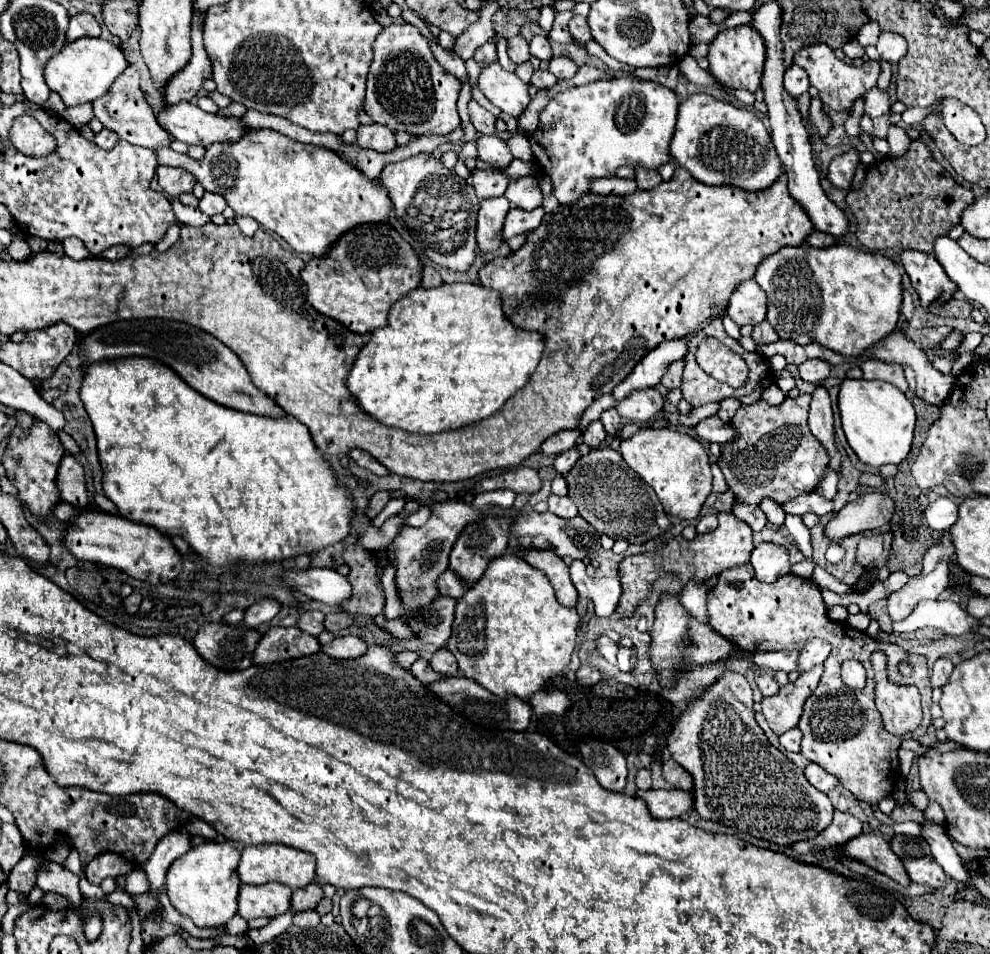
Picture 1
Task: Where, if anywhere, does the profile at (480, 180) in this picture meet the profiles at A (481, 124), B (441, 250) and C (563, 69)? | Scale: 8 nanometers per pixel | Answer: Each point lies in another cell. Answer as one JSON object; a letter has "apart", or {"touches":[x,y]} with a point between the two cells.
{"A":"apart","B":{"touches":[475,193]},"C":"apart"}

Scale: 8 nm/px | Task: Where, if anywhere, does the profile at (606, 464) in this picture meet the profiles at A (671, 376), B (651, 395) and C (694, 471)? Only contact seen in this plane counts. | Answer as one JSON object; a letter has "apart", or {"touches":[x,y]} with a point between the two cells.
{"A":"apart","B":"apart","C":{"touches":[644,481]}}

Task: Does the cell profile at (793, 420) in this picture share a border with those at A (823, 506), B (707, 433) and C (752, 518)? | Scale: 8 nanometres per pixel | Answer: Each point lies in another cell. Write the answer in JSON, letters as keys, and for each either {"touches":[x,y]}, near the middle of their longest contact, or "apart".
{"A":{"touches":[798,496]},"B":{"touches":[734,433]},"C":{"touches":[745,504]}}

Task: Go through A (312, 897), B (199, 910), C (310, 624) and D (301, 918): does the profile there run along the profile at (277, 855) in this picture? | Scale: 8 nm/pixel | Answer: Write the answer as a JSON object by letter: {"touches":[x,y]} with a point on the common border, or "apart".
{"A":{"touches":[305,885]},"B":{"touches":[237,869]},"C":"apart","D":"apart"}

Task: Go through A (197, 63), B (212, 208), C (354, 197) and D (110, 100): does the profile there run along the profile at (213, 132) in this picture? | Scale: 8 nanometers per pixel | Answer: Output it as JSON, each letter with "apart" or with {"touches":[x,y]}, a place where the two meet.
{"A":{"touches":[178,102]},"B":"apart","C":{"touches":[231,143]},"D":{"touches":[163,128]}}

